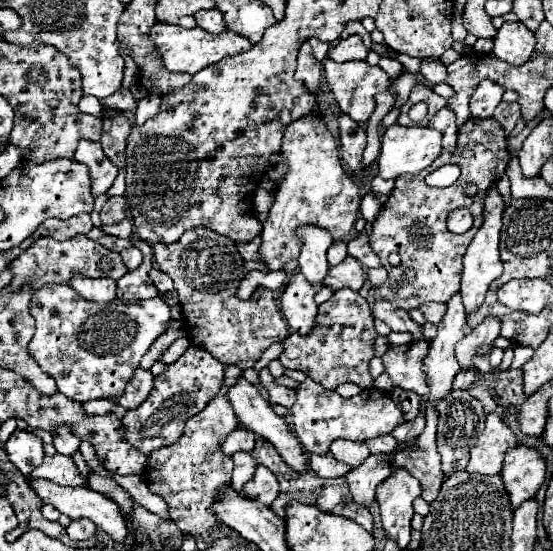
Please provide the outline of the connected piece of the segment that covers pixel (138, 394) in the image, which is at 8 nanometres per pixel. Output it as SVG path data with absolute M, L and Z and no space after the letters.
M137 368L133 378L129 380L123 396L117 400L123 408L131 410L135 406L139 406L151 392L153 388L153 374L149 370L143 370L143 368Z

